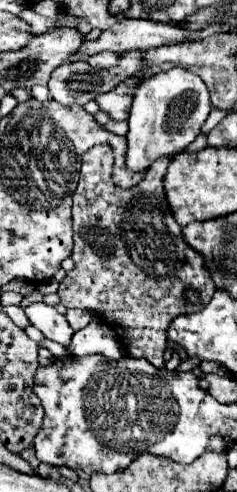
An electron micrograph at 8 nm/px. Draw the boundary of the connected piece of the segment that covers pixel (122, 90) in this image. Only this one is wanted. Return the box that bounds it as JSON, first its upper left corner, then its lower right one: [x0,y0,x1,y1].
[96,79,142,121]

